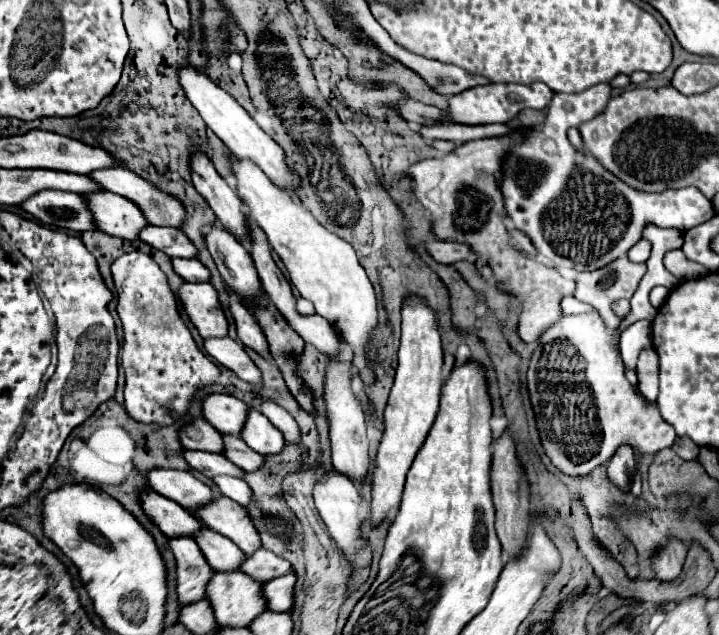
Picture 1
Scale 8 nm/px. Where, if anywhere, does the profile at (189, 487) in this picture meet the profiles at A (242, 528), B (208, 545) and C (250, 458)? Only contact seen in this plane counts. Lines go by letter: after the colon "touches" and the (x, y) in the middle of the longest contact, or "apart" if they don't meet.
A: touches (203, 503)
B: apart
C: apart

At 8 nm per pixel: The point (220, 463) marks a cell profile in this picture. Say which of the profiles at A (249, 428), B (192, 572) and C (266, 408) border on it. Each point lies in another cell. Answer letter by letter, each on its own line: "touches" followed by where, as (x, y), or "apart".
A: apart
B: apart
C: apart

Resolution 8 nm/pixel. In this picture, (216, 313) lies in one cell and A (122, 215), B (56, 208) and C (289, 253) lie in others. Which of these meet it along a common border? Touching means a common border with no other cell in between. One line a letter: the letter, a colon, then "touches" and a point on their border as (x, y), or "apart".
A: apart
B: apart
C: apart

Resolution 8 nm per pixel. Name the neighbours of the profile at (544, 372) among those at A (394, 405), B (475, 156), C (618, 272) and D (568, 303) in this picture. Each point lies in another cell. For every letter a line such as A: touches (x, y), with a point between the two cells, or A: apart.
A: apart
B: touches (545, 330)
C: touches (603, 319)
D: touches (575, 314)

